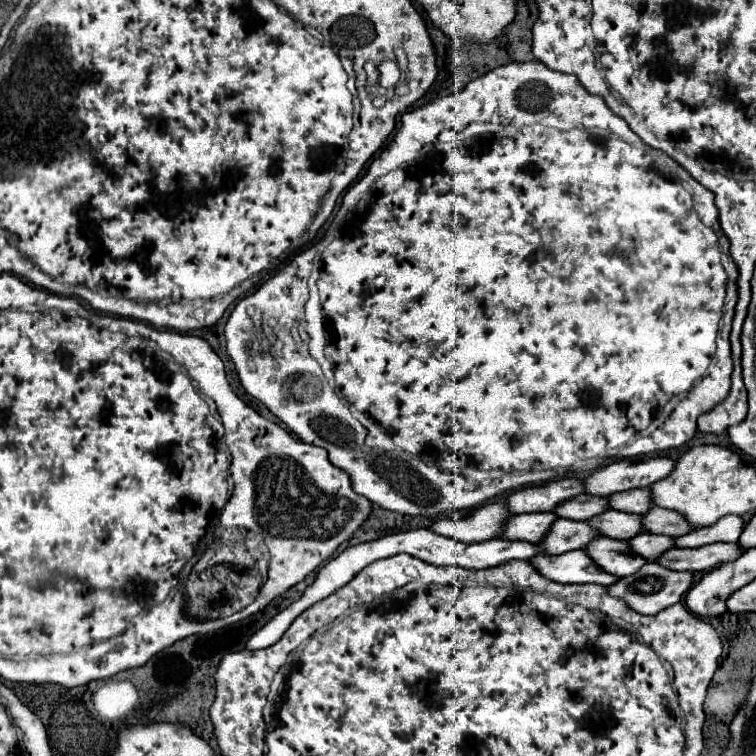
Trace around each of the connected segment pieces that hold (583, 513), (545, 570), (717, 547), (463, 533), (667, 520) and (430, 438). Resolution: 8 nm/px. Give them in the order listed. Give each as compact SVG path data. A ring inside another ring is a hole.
M582 493L576 499L568 499L566 503L562 503L562 507L556 507L554 515L564 519L574 519L574 521L588 521L590 517L600 515L606 509L608 509L608 503L604 497Z
M566 551L562 555L534 555L528 563L546 579L556 583L598 583L612 585L618 577L602 571L584 551Z
M712 543L698 549L672 547L670 551L664 551L662 557L656 559L656 563L672 571L710 571L720 563L738 559L740 555L742 549L738 547L738 543Z
M496 501L474 509L470 515L462 519L454 519L454 521L450 517L438 519L428 529L438 535L454 537L464 543L480 543L480 541L496 539L502 533L508 517L510 513L506 505L502 501Z
M652 507L646 515L642 515L642 525L648 533L660 533L668 537L680 537L694 529L680 513L662 507Z
M526 61L526 63L508 63L508 65L502 65L502 67L496 67L496 69L492 69L492 71L488 71L488 73L486 73L486 75L482 75L482 77L478 77L478 79L474 79L474 81L470 81L470 83L468 83L468 87L466 87L466 89L464 89L464 91L460 91L460 93L454 93L454 95L444 95L444 96L441 96L441 97L440 97L440 96L439 96L439 97L438 97L438 98L436 98L436 99L435 99L435 100L433 100L433 101L432 101L432 103L428 103L428 105L424 105L424 107L418 107L418 109L414 109L414 110L413 110L413 111L408 111L408 112L406 112L406 113L404 113L404 115L402 115L402 125L400 125L400 129L398 129L398 133L396 133L396 135L395 135L395 137L394 137L394 139L392 139L392 143L390 143L390 145L388 145L388 147L386 147L386 149L385 149L385 150L384 150L384 151L383 151L383 152L382 152L382 154L380 154L380 156L378 156L378 157L377 157L377 158L375 158L375 159L374 159L374 160L373 160L373 161L372 161L372 163L371 163L371 165L370 165L370 167L369 167L369 169L368 169L368 172L367 172L367 173L366 173L366 175L364 175L364 176L363 176L363 177L362 177L362 179L360 179L360 180L359 180L359 182L358 182L358 183L357 183L357 184L356 184L356 183L355 183L355 184L353 184L353 185L352 185L352 186L350 186L350 187L349 187L349 188L348 188L348 190L347 190L347 192L346 192L346 193L345 193L345 195L344 195L344 197L343 197L343 200L342 200L342 205L341 205L341 209L340 209L340 212L341 212L341 214L340 214L340 215L339 215L339 216L335 216L335 217L334 217L334 220L333 220L333 222L332 222L332 224L331 224L331 225L330 225L330 227L329 227L329 229L328 229L328 230L327 230L327 232L326 232L326 235L325 235L325 238L327 238L327 239L328 239L328 247L327 247L327 246L326 246L326 247L325 247L325 243L324 243L324 240L321 240L321 241L320 241L320 242L319 242L319 243L317 243L317 244L315 244L315 245L313 245L313 246L312 246L312 247L310 247L310 249L306 249L306 251L302 251L302 253L298 253L298 255L296 255L296 257L294 257L294 259L292 259L292 261L290 261L290 265L286 265L286 267L284 267L284 269L280 269L280 271L278 271L278 273L276 273L276 275L274 275L274 277L272 277L272 279L270 279L270 281L266 281L266 283L264 283L264 285L262 285L262 287L260 287L260 289L258 289L258 291L254 291L254 293L252 293L252 295L248 295L248 297L244 297L244 299L240 299L240 301L238 301L238 303L236 303L236 307L234 307L234 309L232 309L232 313L230 313L230 317L228 317L228 323L226 323L226 327L224 327L224 337L226 337L226 349L228 349L228 355L230 355L230 357L232 357L232 361L234 361L234 367L236 367L236 373L238 373L238 379L240 379L240 383L242 383L242 387L244 387L244 389L246 389L246 391L248 391L248 393L250 393L250 395L252 395L252 397L256 397L256 399L258 399L258 401L262 401L262 403L264 403L264 405L266 405L266 407L268 407L268 409L270 409L270 411L272 411L272 413L274 413L274 415L276 415L276 417L278 417L278 419L280 419L280 421L282 421L282 423L286 423L286 425L288 425L288 427L290 427L290 431L294 431L294 433L296 433L296 435L298 435L298 437L300 437L300 439L302 439L302 441L304 441L304 443L310 443L310 445L318 445L318 447L324 447L324 449L326 449L326 451L328 451L328 455L330 455L330 461L332 461L332 463L334 463L334 465L336 465L336 467L340 467L340 469L344 469L344 471L346 471L346 473L348 473L348 475L350 475L350 479L352 479L352 489L354 489L354 491L356 491L356 493L360 493L360 495L364 495L364 497L366 497L366 499L370 499L370 501L372 501L372 503L374 503L374 505L378 505L378 507L382 507L382 509L388 509L388 511L396 511L396 513L402 513L402 515L424 515L424 517L432 517L432 515L436 515L436 513L444 513L444 511L450 511L450 509L468 509L468 507L470 507L470 509L474 509L474 507L478 507L478 505L480 505L480 503L484 503L484 501L488 501L488 499L492 499L492 497L496 497L496 495L502 495L502 493L508 493L508 491L514 491L514 489L520 489L520 487L526 487L526 485L540 485L540 483L546 483L546 482L549 482L549 481L553 481L553 480L558 480L558 479L562 479L562 478L567 478L567 477L574 477L574 478L575 478L575 477L578 477L578 476L580 476L580 475L582 475L582 473L584 473L584 474L587 474L587 473L589 473L589 472L592 472L592 471L594 471L594 470L596 470L596 469L597 469L597 468L599 468L599 467L600 467L600 466L601 466L601 465L602 465L602 464L603 464L603 463L604 463L604 460L606 460L606 459L608 459L608 458L609 458L609 453L610 453L610 451L612 451L612 450L615 450L615 449L616 449L616 447L618 447L618 449L616 449L616 451L614 451L614 457L618 457L618 459L620 459L620 457L638 457L638 455L648 455L648 453L654 453L654 451L664 451L664 449L668 449L668 447L680 447L680 445L684 445L684 443L686 443L686 441L688 441L688 439L690 439L690 437L694 437L694 433L696 433L696 419L698 419L698 417L700 417L700 415L702 415L702 413L706 413L706 411L710 411L710 409L712 409L712 407L716 407L716 405L718 405L718 403L720 403L720 401L722 401L722 399L724 399L724 397L726 397L726 393L728 393L728 391L730 391L730 373L732 373L732 369L730 369L730 367L732 367L732 359L730 359L730 341L728 341L728 335L730 335L730 327L732 327L732 317L734 317L734 305L736 305L736 299L738 299L738 297L736 297L736 295L730 295L730 283L726 283L726 272L725 272L725 270L724 270L724 268L723 268L723 267L724 267L724 265L723 265L723 266L722 266L722 255L721 255L721 263L720 263L720 251L718 251L718 237L716 237L716 233L717 233L717 236L718 236L718 229L720 229L720 231L722 231L722 230L721 230L721 228L720 228L720 224L719 224L719 213L718 213L718 209L717 209L717 207L716 207L716 205L715 205L715 195L714 195L714 194L713 194L713 193L712 193L712 192L711 192L711 191L710 191L710 190L708 190L708 189L706 189L706 188L705 188L705 187L704 187L704 186L703 186L703 185L701 185L701 184L700 184L700 183L698 183L698 181L696 181L696 180L695 180L695 179L694 179L694 178L693 178L693 177L692 177L692 176L691 176L691 175L690 175L690 174L689 174L689 173L688 173L688 172L687 172L687 171L686 171L686 170L685 170L685 169L684 169L684 168L682 168L682 167L681 167L681 166L680 166L680 165L679 165L679 164L678 164L678 163L676 163L676 162L675 162L675 161L674 161L674 160L673 160L673 159L672 159L672 158L670 158L670 157L669 157L669 156L668 156L668 155L666 155L666 154L665 154L665 153L664 153L664 152L663 152L663 151L660 151L660 150L657 150L657 149L653 149L653 148L651 148L651 147L649 147L649 146L647 146L647 145L646 145L646 144L645 144L645 143L644 143L644 142L643 142L643 141L642 141L642 140L641 140L641 139L640 139L640 138L639 138L639 137L638 137L638 136L637 136L637 135L636 135L636 133L632 133L632 129L630 129L630 127L628 127L628 125L626 125L626 123L624 123L624 121L622 121L622 119L620 119L620 117L618 117L618 115L614 115L614 113L612 113L612 111L610 111L610 109L608 109L608 105L606 105L606 103L604 103L604 99L602 99L602 97L600 97L600 95L592 95L592 93L588 93L588 91L586 91L586 89L584 89L584 87L582 87L582 85L580 85L580 83L578 83L578 79L576 79L576 77L574 77L574 75L566 75L566 73L558 73L558 71L550 71L550 69L548 69L548 67L544 67L544 63L540 63L540 61ZM371 188L372 188L372 191L370 191L370 195L368 195L368 197L364 197L364 199L360 199L360 201L358 201L358 199L357 199L357 198L359 198L359 197L360 197L360 198L361 198L361 197L362 197L362 193L363 193L363 191L368 191L368 190L369 190L369 189L371 189ZM344 204L347 204L347 205L348 205L348 206L349 206L349 208L350 208L350 210L348 210L348 212L350 212L350 215L348 215L348 219L346 219L346 218L341 218L341 217L342 217L342 206L344 206ZM652 263L660 263L660 265L658 265L658 267L656 267L656 269L654 269L654 271L652 271ZM296 321L300 321L300 323L303 323L303 327L302 327L302 328L303 328L303 329L302 329L302 330L304 330L304 331L305 331L305 332L306 332L306 335L304 335L304 336L306 336L306 339L309 339L309 342L308 342L308 343L306 343L306 341L302 341L302 343L296 343L296 342L297 342L297 340L296 340L296 339L299 339L299 336L298 336L298 333L299 333L299 331L298 331L298 330L299 330L299 328L300 328L300 323L299 323L299 322L296 322Z

